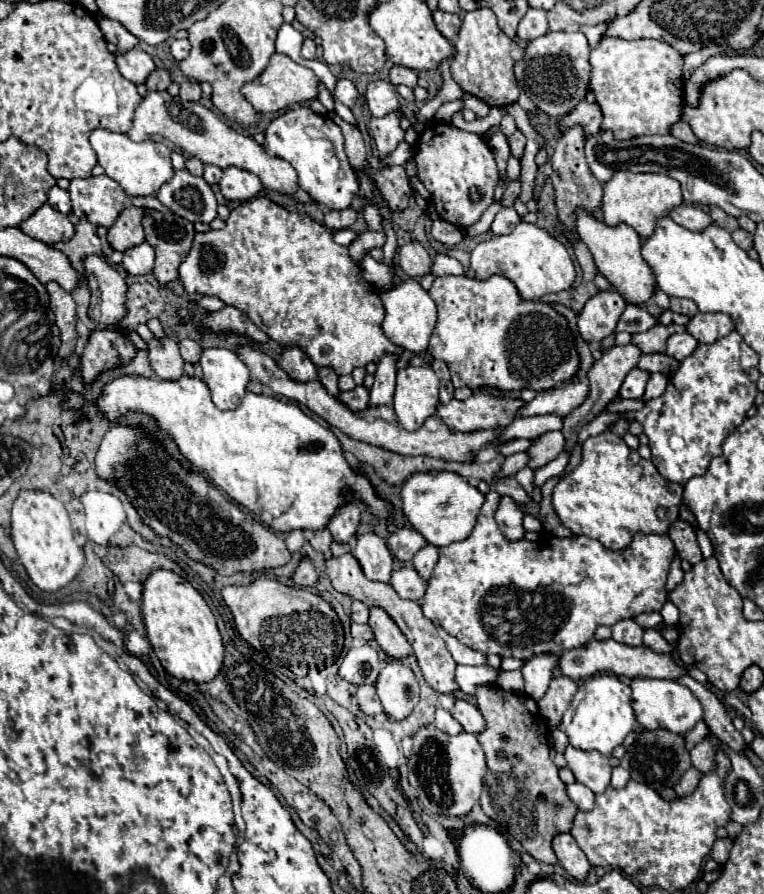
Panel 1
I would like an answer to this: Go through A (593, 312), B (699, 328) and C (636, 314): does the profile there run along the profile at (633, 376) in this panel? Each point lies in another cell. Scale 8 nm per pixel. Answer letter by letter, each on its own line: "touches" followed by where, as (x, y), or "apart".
A: apart
B: apart
C: apart

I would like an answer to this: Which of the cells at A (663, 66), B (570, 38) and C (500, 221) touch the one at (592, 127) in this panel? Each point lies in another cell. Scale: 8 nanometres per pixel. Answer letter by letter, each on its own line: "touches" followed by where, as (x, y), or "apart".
A: touches (601, 114)
B: touches (575, 106)
C: apart

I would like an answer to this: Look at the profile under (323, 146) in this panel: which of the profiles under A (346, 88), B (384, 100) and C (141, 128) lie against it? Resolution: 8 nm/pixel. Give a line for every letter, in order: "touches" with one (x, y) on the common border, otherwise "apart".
A: apart
B: apart
C: touches (285, 161)

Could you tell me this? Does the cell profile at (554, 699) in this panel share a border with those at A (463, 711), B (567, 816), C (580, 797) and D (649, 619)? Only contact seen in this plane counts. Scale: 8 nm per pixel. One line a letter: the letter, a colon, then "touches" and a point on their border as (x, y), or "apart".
A: apart
B: touches (541, 714)
C: apart
D: apart

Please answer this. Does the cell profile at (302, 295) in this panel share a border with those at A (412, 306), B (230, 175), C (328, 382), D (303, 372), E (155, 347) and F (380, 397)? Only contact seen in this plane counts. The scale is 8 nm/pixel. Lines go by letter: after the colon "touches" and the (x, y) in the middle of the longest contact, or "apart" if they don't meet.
A: touches (383, 320)
B: touches (248, 199)
C: touches (331, 369)
D: touches (303, 353)
E: apart
F: touches (388, 353)

